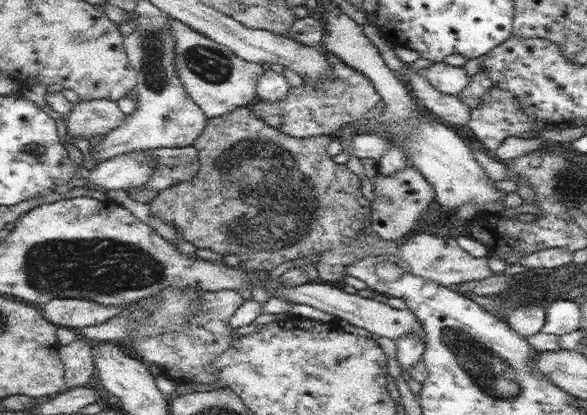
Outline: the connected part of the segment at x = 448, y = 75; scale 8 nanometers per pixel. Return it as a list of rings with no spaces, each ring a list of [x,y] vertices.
[[[436,62],[436,64],[428,64],[426,70],[418,70],[428,84],[448,96],[458,96],[462,90],[466,90],[470,76],[464,72],[464,68],[454,68],[454,66],[446,66],[444,62]]]

